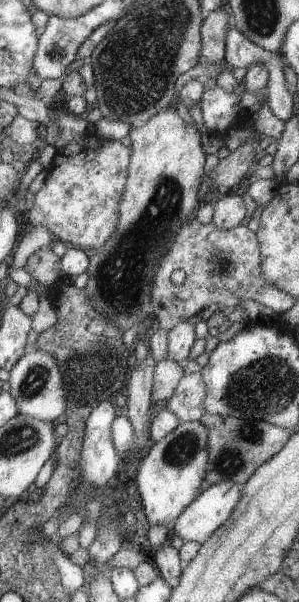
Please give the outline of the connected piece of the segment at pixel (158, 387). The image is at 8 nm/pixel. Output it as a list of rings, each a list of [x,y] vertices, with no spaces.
[[[171,360],[156,362],[151,374],[152,405],[157,401],[168,400],[182,377],[183,371],[176,362]]]

